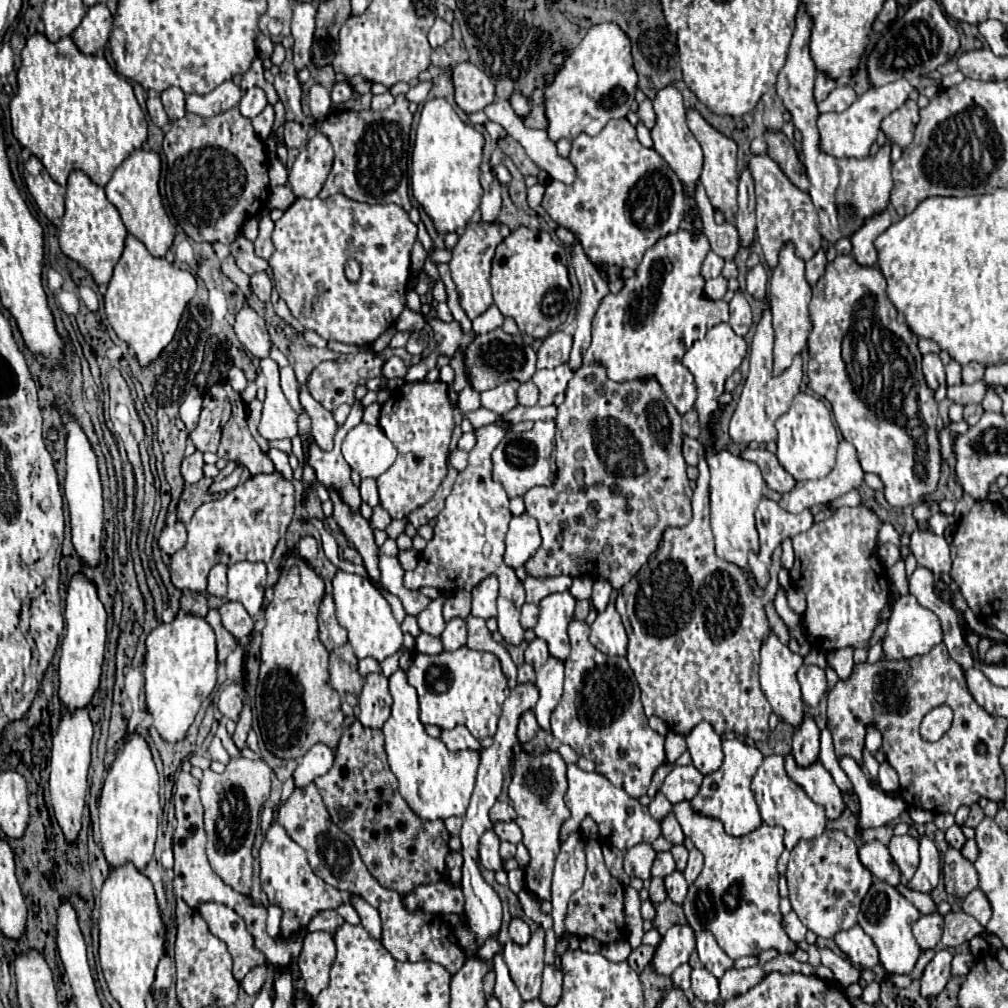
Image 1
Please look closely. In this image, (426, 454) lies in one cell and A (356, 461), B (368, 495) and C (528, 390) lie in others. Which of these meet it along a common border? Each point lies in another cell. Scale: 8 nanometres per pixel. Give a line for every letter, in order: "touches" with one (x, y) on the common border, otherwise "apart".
A: touches (393, 446)
B: touches (377, 491)
C: apart

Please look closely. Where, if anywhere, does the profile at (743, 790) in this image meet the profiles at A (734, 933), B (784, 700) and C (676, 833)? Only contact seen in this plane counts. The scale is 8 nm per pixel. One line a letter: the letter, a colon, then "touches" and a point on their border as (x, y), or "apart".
A: touches (722, 824)
B: apart
C: apart

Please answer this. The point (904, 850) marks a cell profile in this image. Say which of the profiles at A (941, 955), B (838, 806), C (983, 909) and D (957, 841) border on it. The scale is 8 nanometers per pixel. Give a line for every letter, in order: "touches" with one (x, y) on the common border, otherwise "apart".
A: apart
B: apart
C: apart
D: apart

